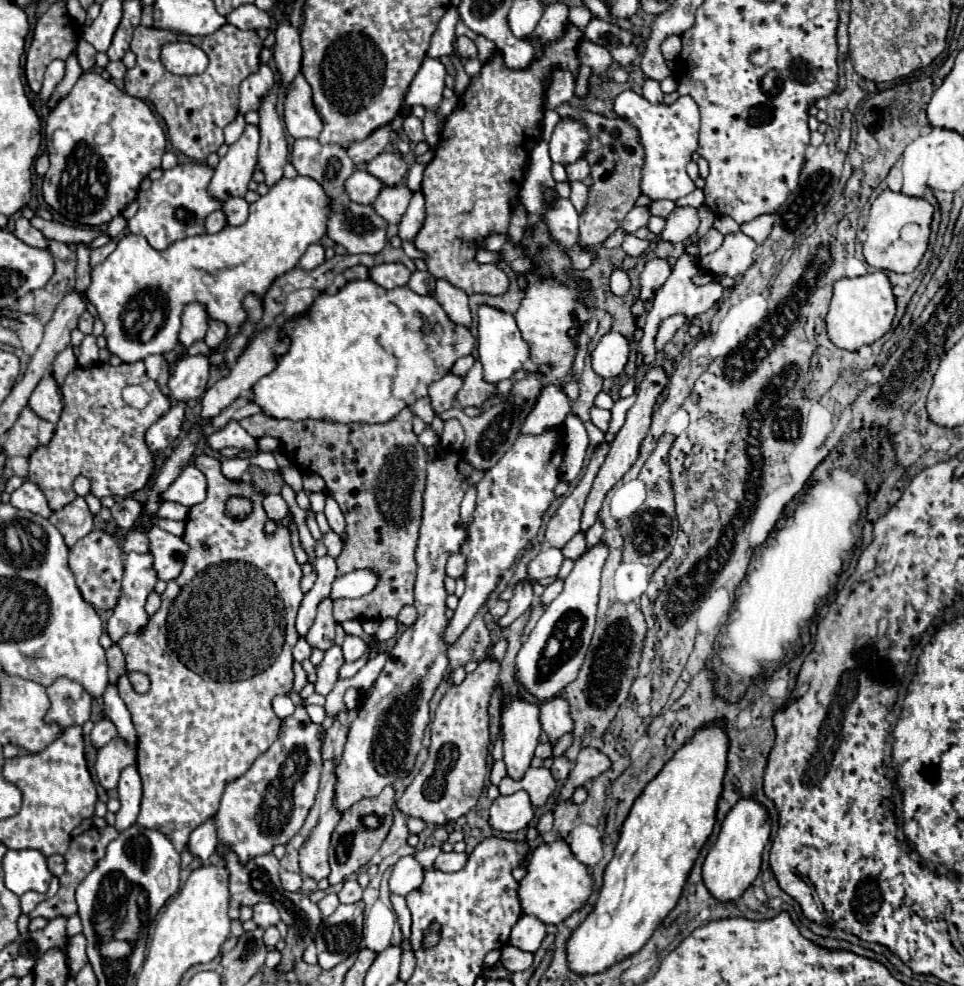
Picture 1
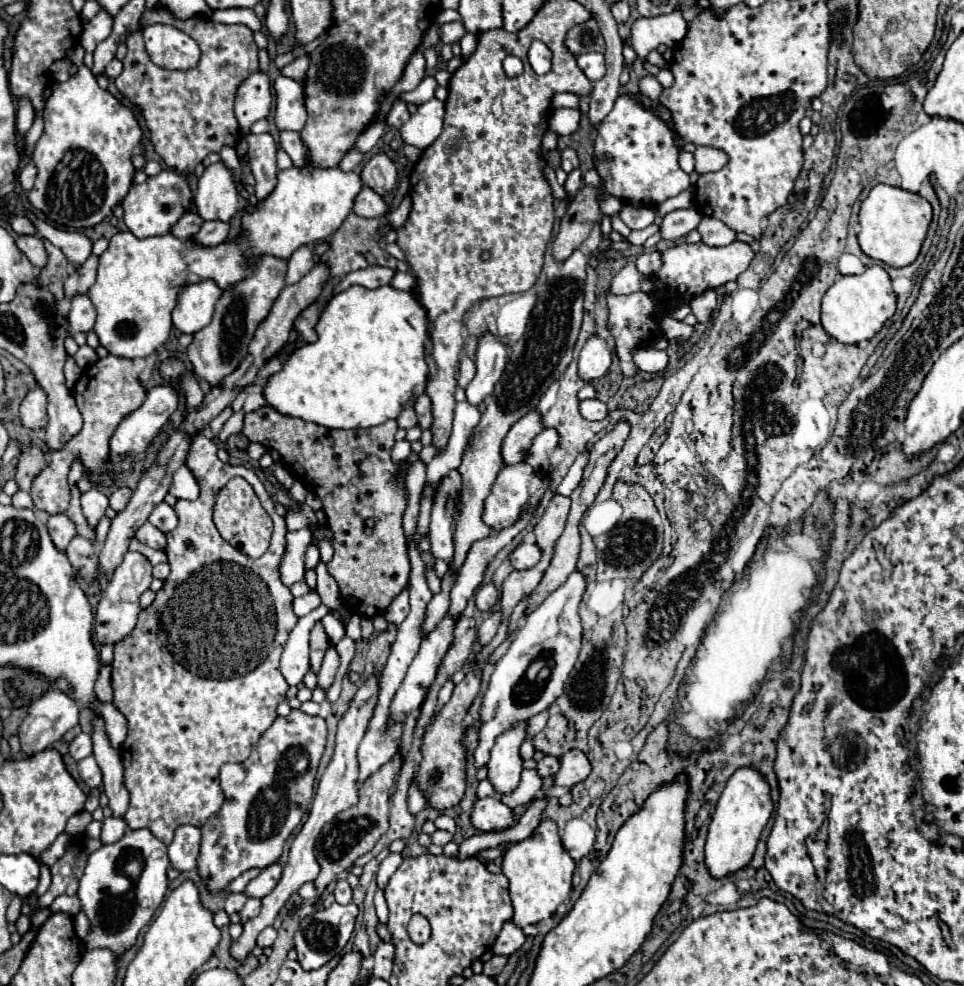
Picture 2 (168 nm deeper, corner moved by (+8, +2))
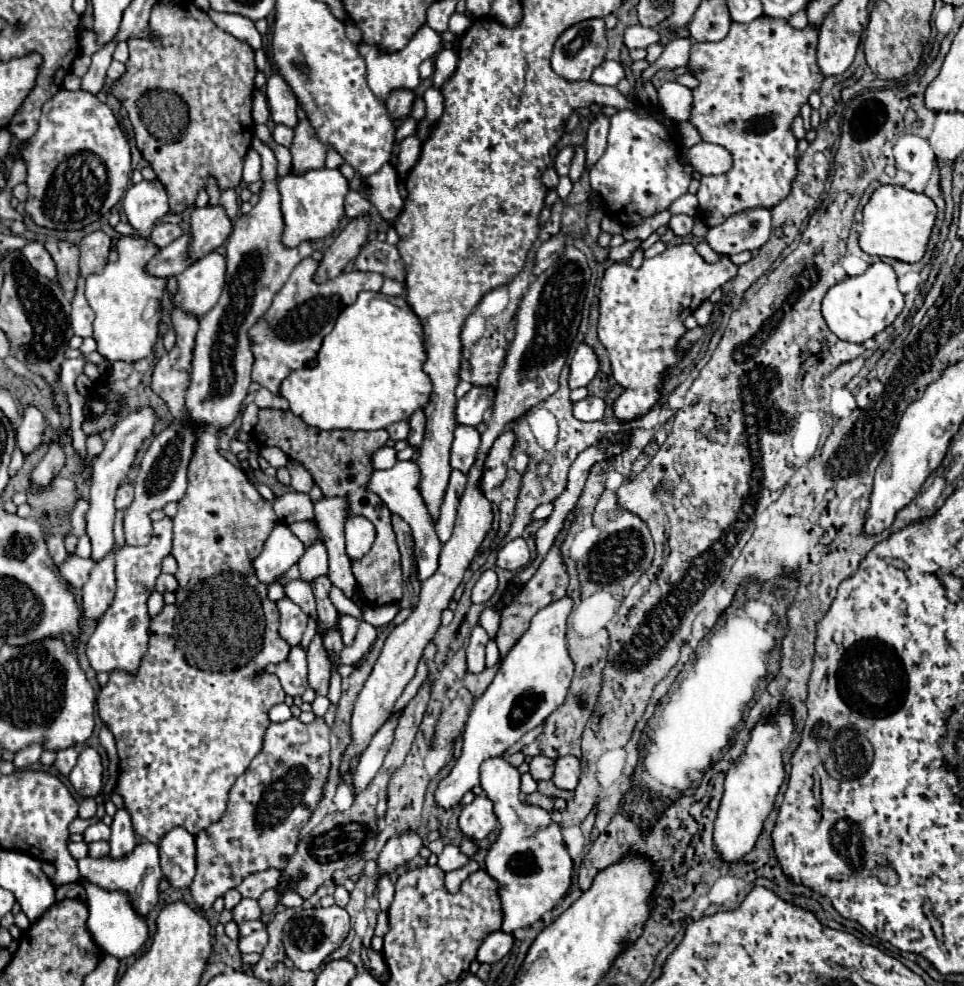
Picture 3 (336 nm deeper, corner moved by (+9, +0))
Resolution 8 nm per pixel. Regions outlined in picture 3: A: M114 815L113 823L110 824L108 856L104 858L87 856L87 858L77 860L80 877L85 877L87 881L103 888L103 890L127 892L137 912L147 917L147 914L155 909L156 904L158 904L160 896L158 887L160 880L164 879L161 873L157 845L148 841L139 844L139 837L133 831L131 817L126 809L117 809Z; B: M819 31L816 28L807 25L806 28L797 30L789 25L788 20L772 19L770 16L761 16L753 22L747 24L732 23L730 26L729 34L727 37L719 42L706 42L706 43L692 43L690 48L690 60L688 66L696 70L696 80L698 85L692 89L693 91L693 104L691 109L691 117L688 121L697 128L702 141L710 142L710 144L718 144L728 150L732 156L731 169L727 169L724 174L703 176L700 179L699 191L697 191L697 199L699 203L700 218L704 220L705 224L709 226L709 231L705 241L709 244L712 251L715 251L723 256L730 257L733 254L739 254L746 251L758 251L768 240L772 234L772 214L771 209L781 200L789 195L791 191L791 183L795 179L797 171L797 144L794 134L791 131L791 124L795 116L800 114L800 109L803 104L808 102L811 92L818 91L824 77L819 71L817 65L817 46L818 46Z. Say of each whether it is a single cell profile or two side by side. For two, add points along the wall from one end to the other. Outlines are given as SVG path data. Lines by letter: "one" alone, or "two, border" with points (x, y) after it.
A: two, border (139, 844), (122, 858), (112, 859), (107, 857)
B: two, border (770, 209), (761, 206), (748, 207), (729, 215), (721, 223), (709, 227)

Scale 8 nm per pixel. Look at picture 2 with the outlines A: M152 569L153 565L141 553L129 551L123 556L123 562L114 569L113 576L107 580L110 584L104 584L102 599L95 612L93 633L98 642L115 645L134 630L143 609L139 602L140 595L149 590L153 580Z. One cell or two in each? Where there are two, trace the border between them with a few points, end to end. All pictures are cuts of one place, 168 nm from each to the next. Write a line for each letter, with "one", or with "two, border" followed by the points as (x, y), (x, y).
A: one

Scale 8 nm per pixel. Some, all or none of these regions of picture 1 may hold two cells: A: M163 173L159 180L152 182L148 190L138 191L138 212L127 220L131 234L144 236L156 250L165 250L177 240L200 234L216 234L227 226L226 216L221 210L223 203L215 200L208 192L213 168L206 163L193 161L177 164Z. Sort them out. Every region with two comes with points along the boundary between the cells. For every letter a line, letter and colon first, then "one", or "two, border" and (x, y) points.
A: two, border (220, 210), (215, 209), (204, 220), (205, 233)

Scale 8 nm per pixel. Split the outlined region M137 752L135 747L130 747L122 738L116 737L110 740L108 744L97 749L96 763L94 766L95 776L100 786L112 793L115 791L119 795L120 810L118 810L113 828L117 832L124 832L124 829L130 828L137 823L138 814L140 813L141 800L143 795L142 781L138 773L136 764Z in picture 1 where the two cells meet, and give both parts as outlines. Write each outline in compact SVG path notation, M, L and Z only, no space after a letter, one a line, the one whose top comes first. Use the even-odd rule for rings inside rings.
M119 737L97 749L94 770L100 786L109 793L116 791L121 772L124 768L135 765L136 757L136 748L128 746Z
M136 765L128 766L121 772L115 793L119 795L121 805L115 816L113 828L120 833L137 823L140 813L143 787Z

